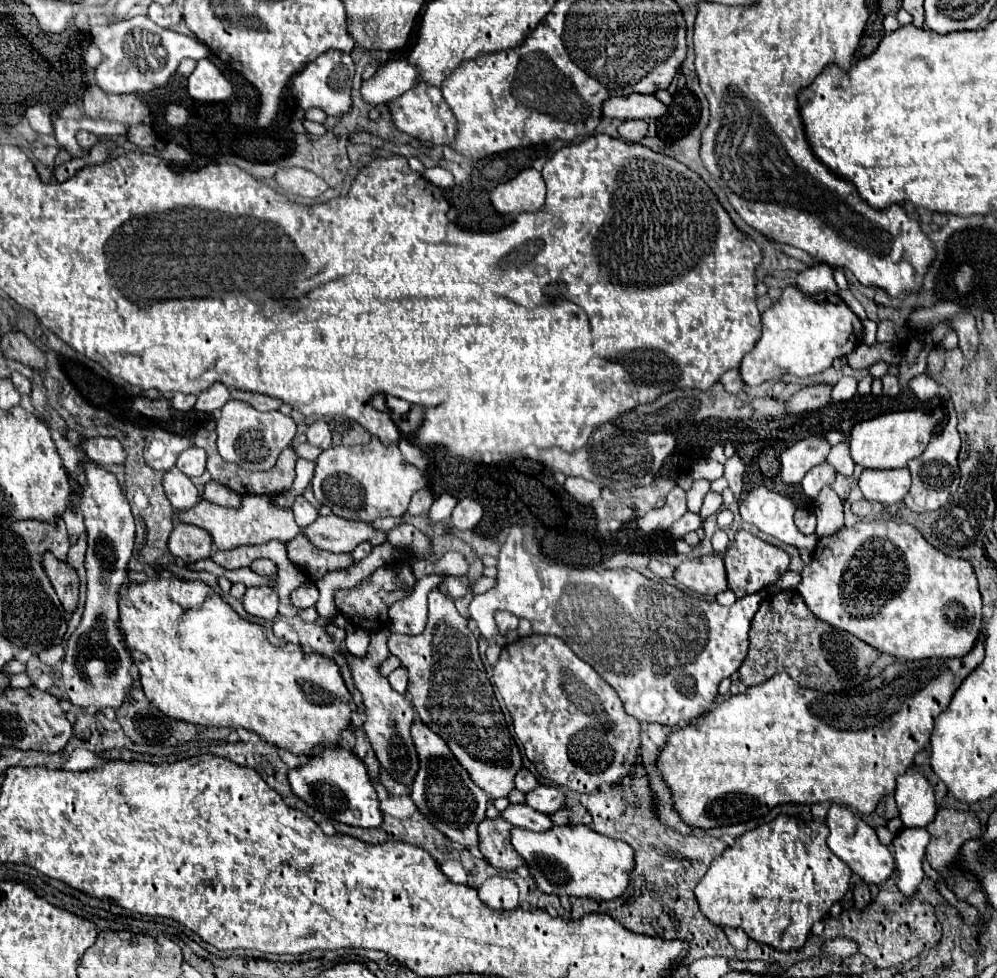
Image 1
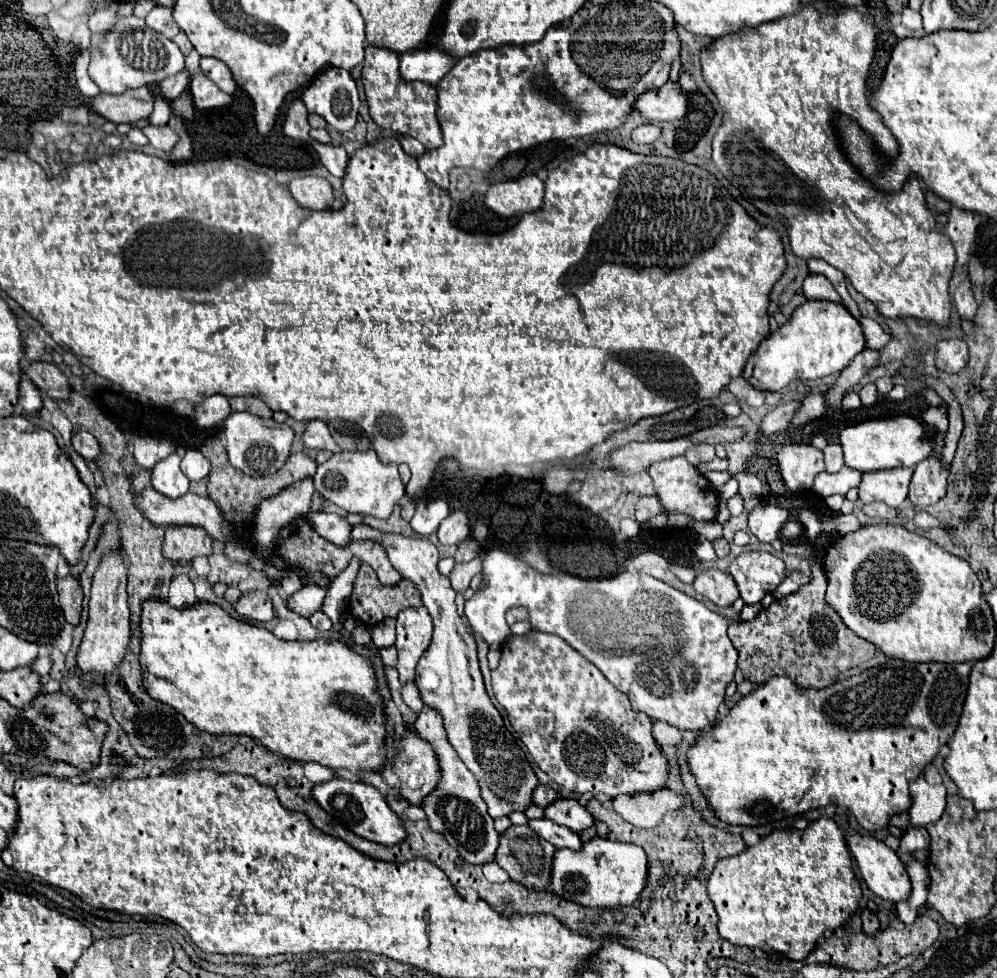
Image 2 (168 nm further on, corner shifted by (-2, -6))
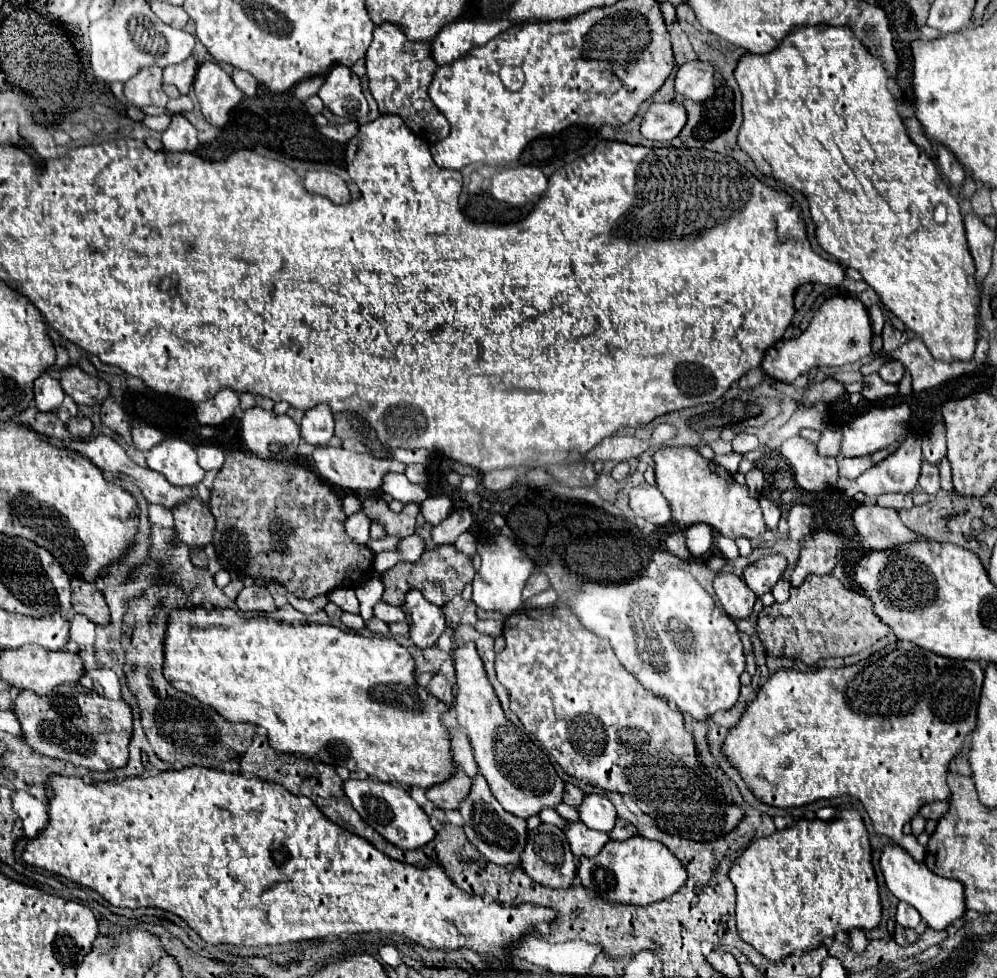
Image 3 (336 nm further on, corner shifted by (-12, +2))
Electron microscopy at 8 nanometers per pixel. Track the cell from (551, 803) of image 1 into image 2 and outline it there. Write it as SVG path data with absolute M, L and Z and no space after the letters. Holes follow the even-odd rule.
M559 798L555 804L551 804L551 808L545 808L545 816L573 832L583 832L595 822L591 812L583 808L575 798Z

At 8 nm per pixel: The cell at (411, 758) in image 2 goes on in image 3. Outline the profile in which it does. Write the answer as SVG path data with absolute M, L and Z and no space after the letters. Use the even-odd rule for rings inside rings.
M457 766L455 776L445 780L445 784L433 784L433 788L425 790L425 796L443 810L455 810L459 802L467 796L471 786L471 778Z

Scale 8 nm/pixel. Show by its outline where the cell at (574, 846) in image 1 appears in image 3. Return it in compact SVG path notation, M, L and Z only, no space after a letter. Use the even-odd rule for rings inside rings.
M631 836L623 842L609 840L609 844L605 844L597 856L585 856L585 860L579 860L577 878L589 892L595 892L597 898L605 898L607 902L645 906L675 894L687 876L683 864L667 850L667 846L643 836Z

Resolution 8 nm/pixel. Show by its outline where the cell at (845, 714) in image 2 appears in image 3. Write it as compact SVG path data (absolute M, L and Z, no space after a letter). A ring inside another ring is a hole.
M905 640L885 646L867 660L837 670L779 670L747 704L737 726L729 730L721 752L763 804L789 810L815 800L849 794L861 800L875 832L889 836L915 860L923 860L925 848L917 846L915 836L903 834L903 824L923 804L949 798L945 782L947 764L961 750L965 736L975 728L981 684L981 662L949 660Z

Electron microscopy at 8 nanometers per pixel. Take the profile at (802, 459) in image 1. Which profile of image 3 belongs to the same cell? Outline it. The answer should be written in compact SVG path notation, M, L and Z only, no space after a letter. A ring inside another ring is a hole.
M803 436L789 438L781 444L779 452L791 462L795 470L795 480L801 488L809 492L819 492L837 482L837 460L825 458L817 452L815 444Z

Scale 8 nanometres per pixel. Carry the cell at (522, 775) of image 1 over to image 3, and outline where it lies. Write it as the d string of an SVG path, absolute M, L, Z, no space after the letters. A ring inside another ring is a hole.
M565 784L565 796L563 802L569 806L579 806L583 800L583 792L575 784Z

